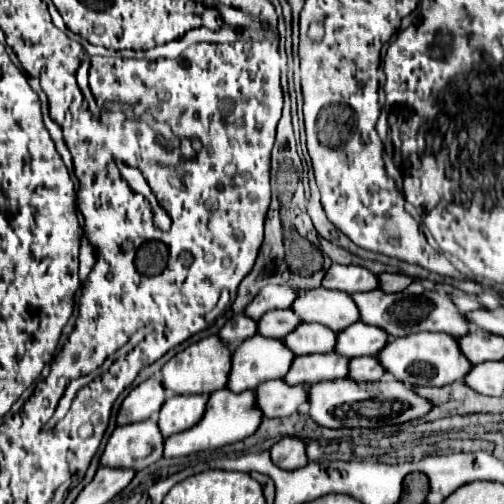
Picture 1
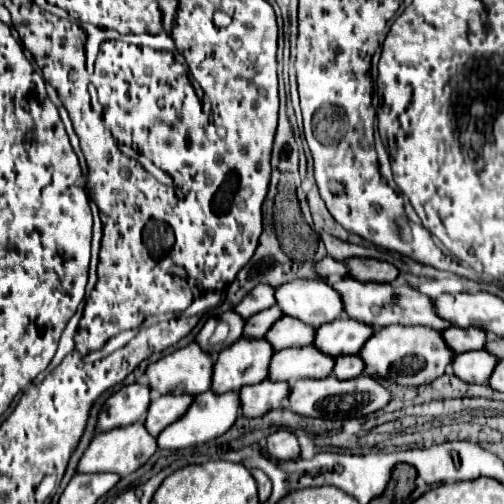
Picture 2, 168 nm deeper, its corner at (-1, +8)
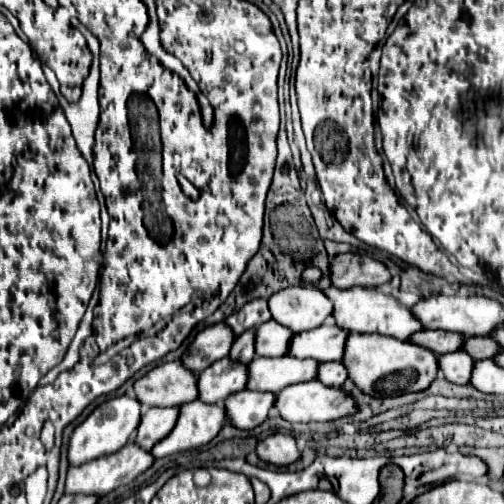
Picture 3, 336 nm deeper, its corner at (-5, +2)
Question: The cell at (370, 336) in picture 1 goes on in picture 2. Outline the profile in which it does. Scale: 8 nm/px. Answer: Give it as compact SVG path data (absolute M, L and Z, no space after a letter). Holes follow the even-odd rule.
M341 316L317 328L313 346L333 358L343 354L359 354L359 346L367 342L371 332L373 328L367 328L367 324L359 324L357 320Z

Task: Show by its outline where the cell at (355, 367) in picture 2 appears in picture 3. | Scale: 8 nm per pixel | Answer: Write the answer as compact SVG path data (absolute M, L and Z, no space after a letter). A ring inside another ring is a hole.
M325 362L319 364L319 376L317 380L327 386L343 386L343 382L349 378L347 368L341 362Z

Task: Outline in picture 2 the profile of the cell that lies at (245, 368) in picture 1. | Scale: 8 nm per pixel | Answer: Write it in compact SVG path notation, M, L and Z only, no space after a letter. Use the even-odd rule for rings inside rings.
M241 338L231 348L223 348L213 364L211 390L217 394L239 392L247 384L259 384L267 378L267 364L273 348L263 338Z

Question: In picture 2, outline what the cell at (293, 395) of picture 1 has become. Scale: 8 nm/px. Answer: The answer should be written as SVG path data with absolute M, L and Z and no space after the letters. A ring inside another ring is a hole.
M263 380L259 384L241 388L239 390L241 412L243 416L255 418L255 416L263 416L269 410L277 410L281 402L287 398L287 392L289 392L289 384L271 382L271 380Z

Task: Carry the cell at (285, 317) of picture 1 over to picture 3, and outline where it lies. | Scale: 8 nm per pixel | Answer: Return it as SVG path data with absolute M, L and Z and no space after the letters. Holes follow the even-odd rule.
M249 330L247 334L241 334L241 336L235 340L229 356L231 356L233 360L239 360L239 362L249 364L249 362L253 360L253 356L255 356L255 330Z

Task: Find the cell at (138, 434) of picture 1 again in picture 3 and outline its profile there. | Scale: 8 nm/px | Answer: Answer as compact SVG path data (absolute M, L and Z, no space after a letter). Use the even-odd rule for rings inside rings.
M135 442L123 446L123 450L115 452L115 454L107 454L103 458L95 458L83 466L71 466L67 472L67 484L65 484L65 492L67 494L99 494L105 496L111 490L133 482L139 474L143 474L147 468L151 468L153 464L153 456L139 448Z

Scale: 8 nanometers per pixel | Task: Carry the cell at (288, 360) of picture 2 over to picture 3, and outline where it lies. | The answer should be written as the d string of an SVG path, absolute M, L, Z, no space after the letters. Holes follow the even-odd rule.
M291 354L281 358L261 358L255 356L249 362L249 390L259 392L273 392L279 394L283 388L299 382L315 380L315 370L319 362L307 358L299 360Z

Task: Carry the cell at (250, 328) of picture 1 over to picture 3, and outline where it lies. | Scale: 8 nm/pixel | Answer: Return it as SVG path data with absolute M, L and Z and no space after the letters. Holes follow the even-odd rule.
M225 322L211 324L195 336L193 344L181 356L181 362L189 370L199 374L207 366L211 366L215 360L221 360L221 358L229 356L229 350L231 350L233 342L235 342L235 334Z

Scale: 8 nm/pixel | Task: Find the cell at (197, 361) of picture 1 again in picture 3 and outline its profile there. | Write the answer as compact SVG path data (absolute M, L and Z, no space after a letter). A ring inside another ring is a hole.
M181 360L155 366L135 382L141 404L147 406L181 406L199 398L195 386L197 376L183 366Z

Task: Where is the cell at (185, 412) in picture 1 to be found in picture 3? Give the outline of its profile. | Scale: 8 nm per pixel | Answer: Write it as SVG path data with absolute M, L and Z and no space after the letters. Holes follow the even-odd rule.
M179 406L175 408L149 408L141 416L141 424L137 428L137 444L145 450L151 450L159 440L163 440L175 426L179 416Z

